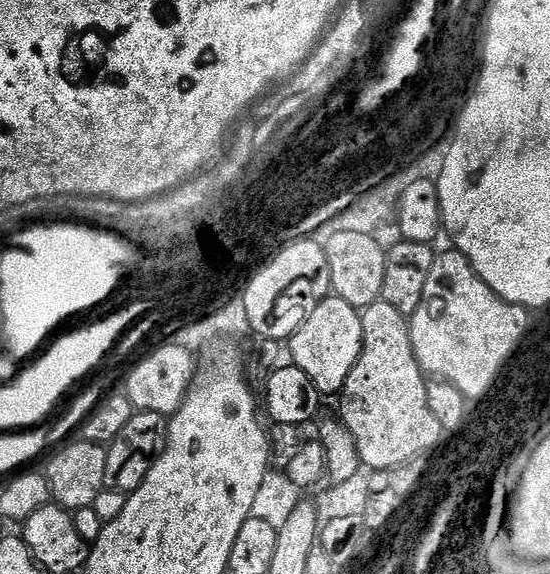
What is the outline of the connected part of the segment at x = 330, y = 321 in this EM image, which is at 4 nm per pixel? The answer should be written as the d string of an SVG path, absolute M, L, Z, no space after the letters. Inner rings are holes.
M336 297L324 299L287 340L289 355L293 358L290 359L292 366L303 369L303 373L311 377L313 384L325 397L336 396L345 388L347 377L361 356L362 345L361 311Z

